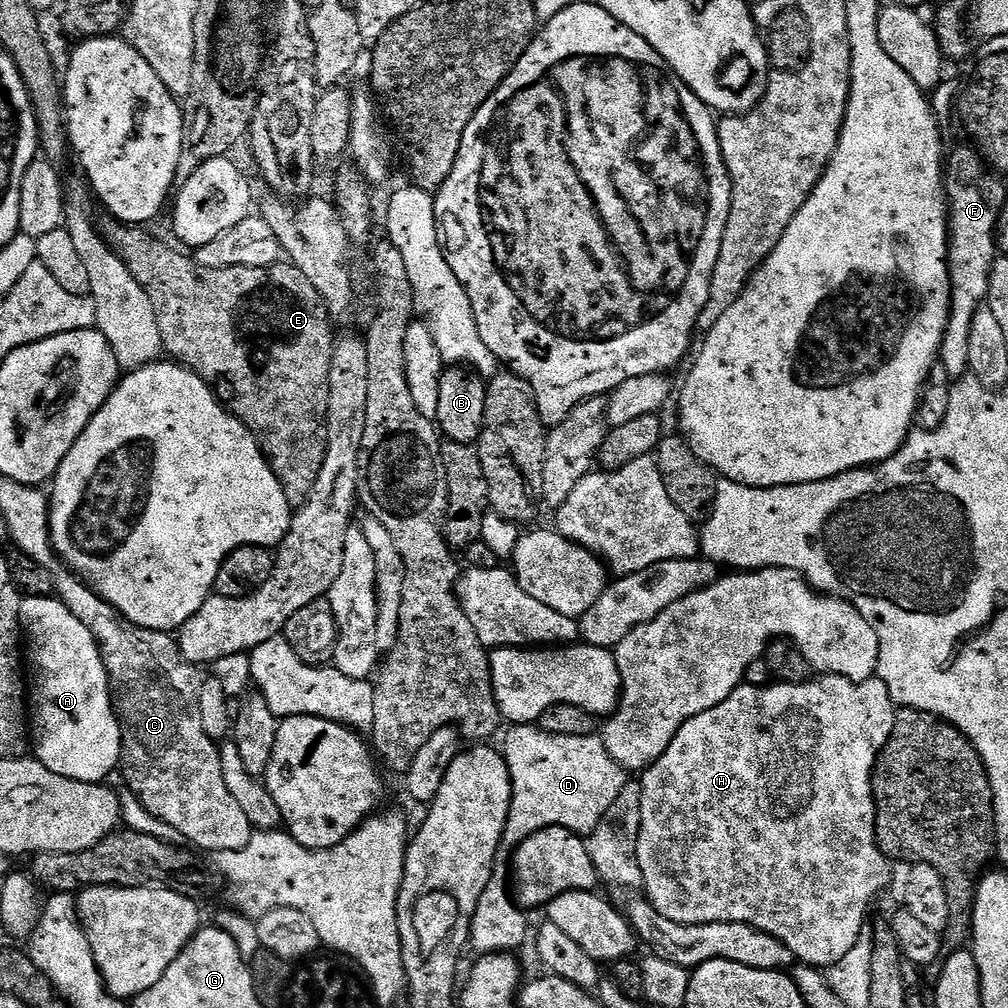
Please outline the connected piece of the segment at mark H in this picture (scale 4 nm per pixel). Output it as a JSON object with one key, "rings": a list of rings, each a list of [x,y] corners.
{"rings":[[[820,674],[811,680],[804,681],[803,684],[769,682],[763,686],[757,686],[745,682],[734,690],[734,694],[730,694],[730,698],[726,698],[726,702],[722,702],[718,706],[714,706],[710,710],[706,710],[702,714],[687,720],[670,742],[670,746],[666,746],[662,758],[658,758],[651,766],[644,769],[638,780],[642,788],[642,824],[638,832],[636,857],[644,879],[643,895],[658,910],[658,914],[662,914],[662,918],[670,918],[670,922],[678,922],[679,924],[749,924],[774,938],[778,938],[778,942],[782,942],[788,947],[793,957],[801,964],[827,970],[834,962],[842,962],[843,956],[854,947],[854,942],[858,942],[861,930],[866,927],[867,920],[864,919],[868,916],[868,903],[880,891],[884,892],[889,887],[889,880],[892,874],[890,861],[882,854],[879,846],[876,845],[876,804],[872,801],[872,768],[876,765],[876,755],[884,749],[890,734],[894,730],[897,707],[898,705],[892,701],[892,695],[884,680],[873,678],[854,681],[848,677]]]}

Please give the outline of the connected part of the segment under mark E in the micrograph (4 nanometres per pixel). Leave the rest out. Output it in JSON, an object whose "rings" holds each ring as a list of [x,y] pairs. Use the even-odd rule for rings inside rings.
{"rings":[[[116,218],[109,219],[105,224],[102,224],[104,239],[119,254],[122,262],[126,262],[126,266],[130,270],[130,274],[134,274],[138,286],[142,286],[142,290],[146,290],[146,294],[156,311],[158,330],[162,334],[162,342],[164,343],[164,352],[167,355],[172,355],[169,357],[173,361],[183,364],[191,372],[197,372],[206,381],[208,387],[215,392],[220,399],[220,403],[249,428],[252,436],[258,442],[258,446],[263,450],[264,456],[272,465],[274,474],[278,478],[289,504],[293,506],[303,504],[318,478],[318,470],[322,470],[322,458],[326,458],[326,426],[324,425],[324,419],[326,418],[328,399],[330,398],[330,358],[337,342],[337,337],[332,336],[334,317],[329,312],[328,305],[324,303],[322,294],[318,294],[318,290],[310,282],[310,278],[306,278],[306,274],[302,274],[302,270],[298,270],[290,262],[277,262],[270,266],[207,268],[206,265],[197,262],[189,253],[187,256],[186,253],[179,252],[179,250],[184,251],[179,247],[176,247],[177,249],[171,248],[166,241],[151,236],[147,232],[149,230],[147,227],[123,224]]]}

